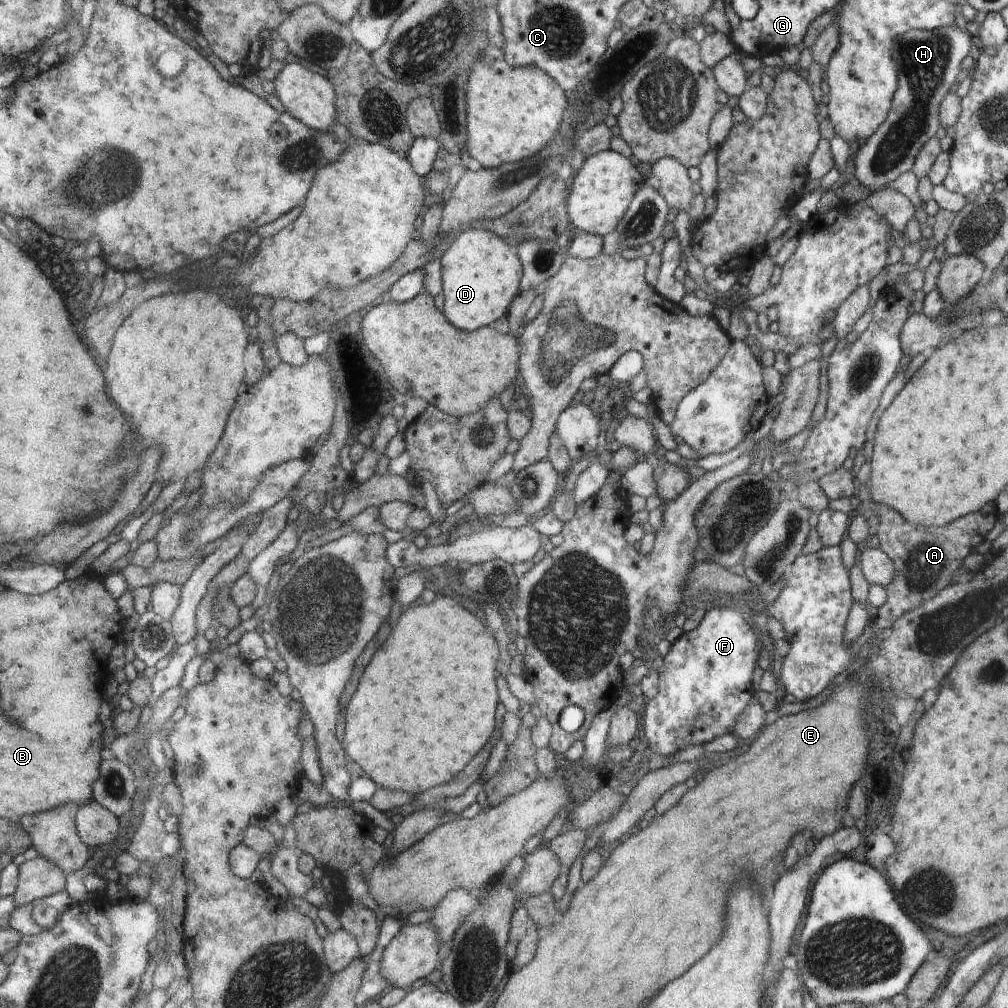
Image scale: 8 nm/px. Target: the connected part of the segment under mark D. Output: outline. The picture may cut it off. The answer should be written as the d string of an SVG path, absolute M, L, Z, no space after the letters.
M477 225L455 237L440 258L444 314L458 330L472 332L498 320L516 294L522 278L522 264L507 242Z

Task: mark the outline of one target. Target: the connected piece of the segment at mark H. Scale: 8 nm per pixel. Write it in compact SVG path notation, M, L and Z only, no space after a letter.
M964 24L934 31L907 30L892 42L892 60L896 64L898 84L893 94L890 112L874 136L856 152L854 166L855 184L860 184L869 194L882 190L906 172L910 172L920 154L920 149L930 138L944 130L940 122L940 106L952 94L952 86L964 74L964 62L972 58L977 32Z

